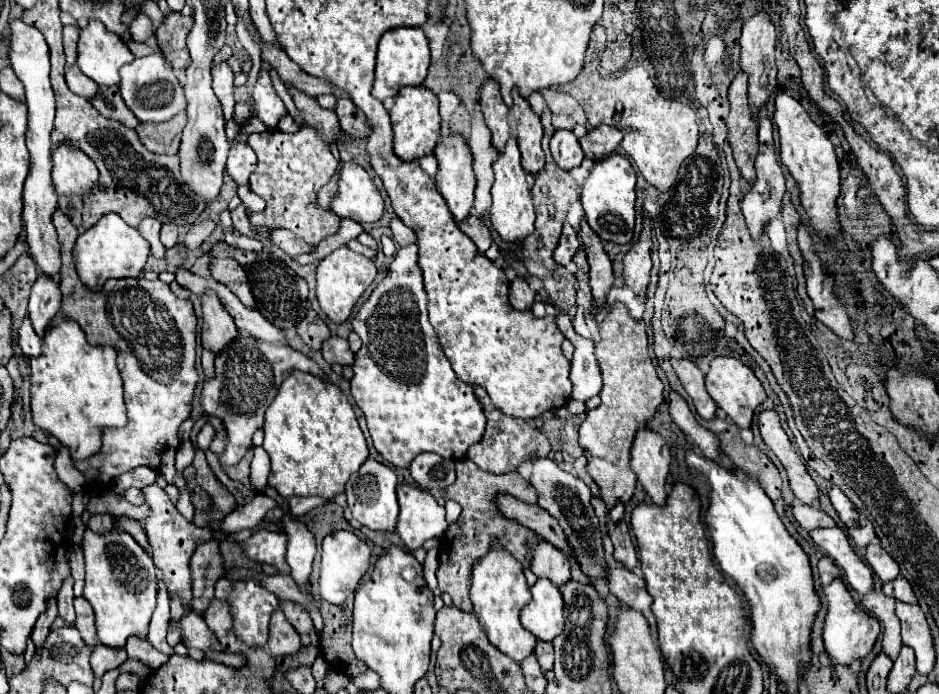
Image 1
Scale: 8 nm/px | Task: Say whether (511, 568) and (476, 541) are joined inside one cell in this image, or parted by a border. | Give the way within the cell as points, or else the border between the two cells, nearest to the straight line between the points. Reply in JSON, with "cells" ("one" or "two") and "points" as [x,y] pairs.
{"cells":"two","points":[[474,612],[474,605],[469,593],[471,571],[475,561],[489,550],[492,538],[497,538],[501,545],[523,564],[524,568]]}

